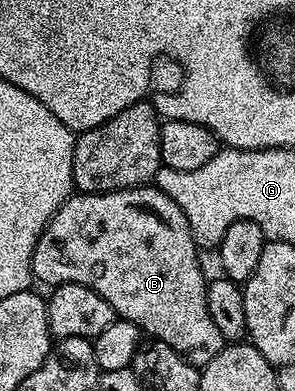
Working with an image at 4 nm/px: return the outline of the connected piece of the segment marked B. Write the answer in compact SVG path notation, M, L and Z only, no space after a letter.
M148 183L134 189L118 189L112 193L76 192L68 197L67 202L51 216L50 223L45 227L45 231L35 248L35 258L31 260L31 271L34 280L36 282L44 281L47 287L64 285L65 283L77 283L89 287L93 291L97 291L97 295L101 295L101 299L105 299L105 303L109 303L109 307L113 307L116 318L131 321L148 338L169 343L169 347L173 347L178 353L184 355L200 353L203 359L210 359L216 357L223 350L225 342L221 331L217 331L213 318L209 315L209 307L207 306L208 278L203 277L203 269L199 266L199 256L201 256L200 250L196 246L191 228L181 211L181 207L177 207L177 203L173 203L173 199L169 199L169 195L165 195L155 188L154 184Z

